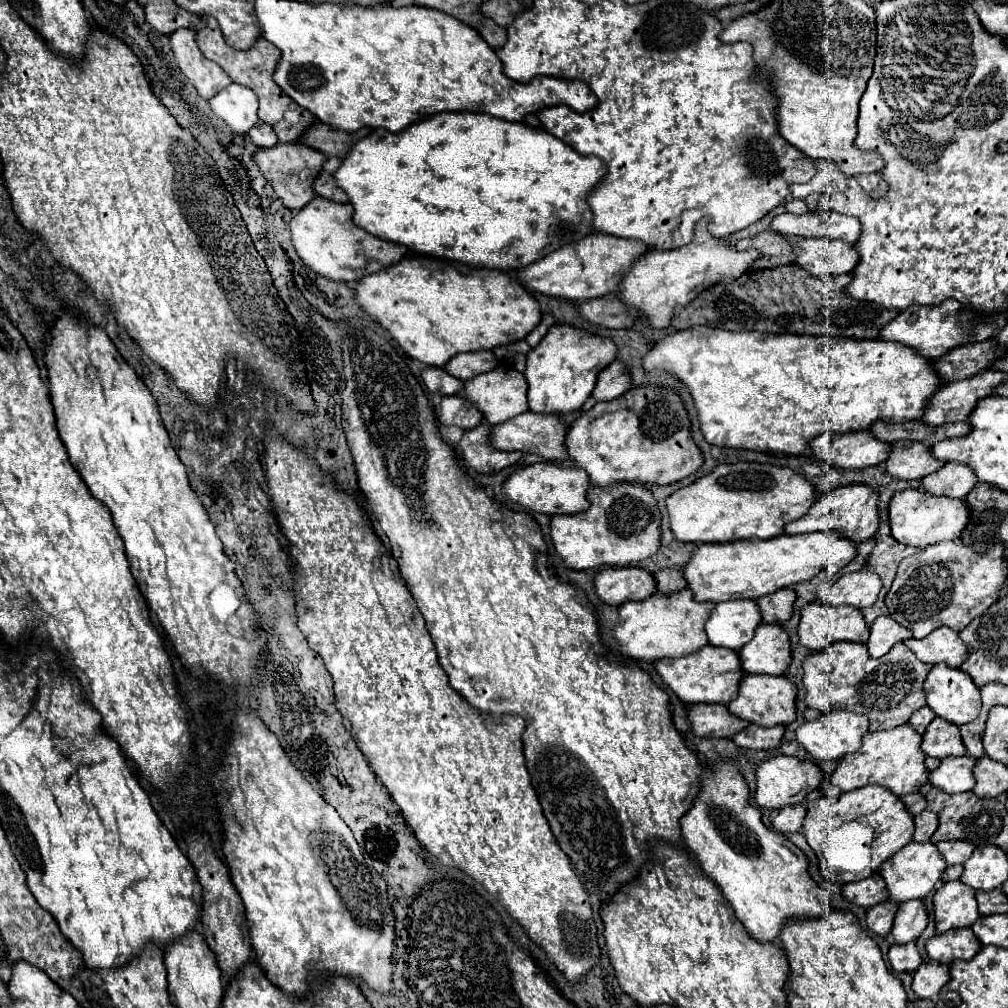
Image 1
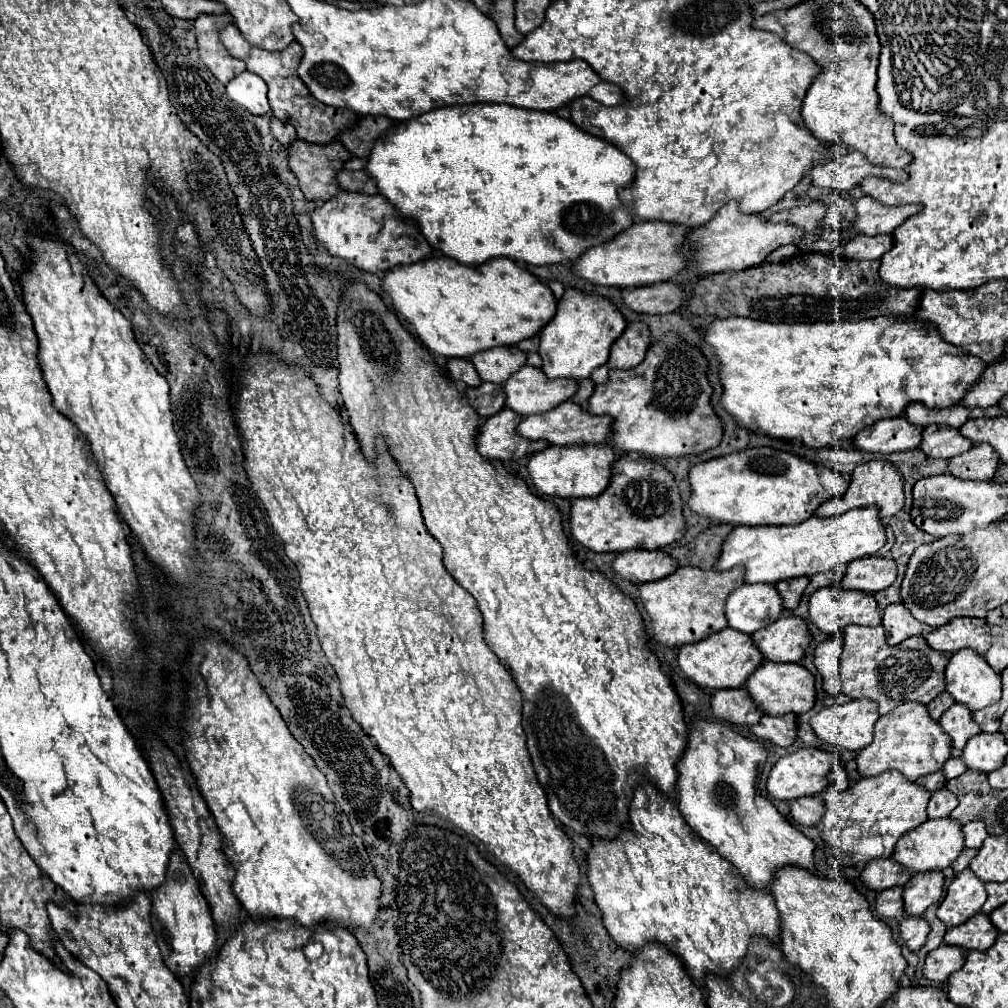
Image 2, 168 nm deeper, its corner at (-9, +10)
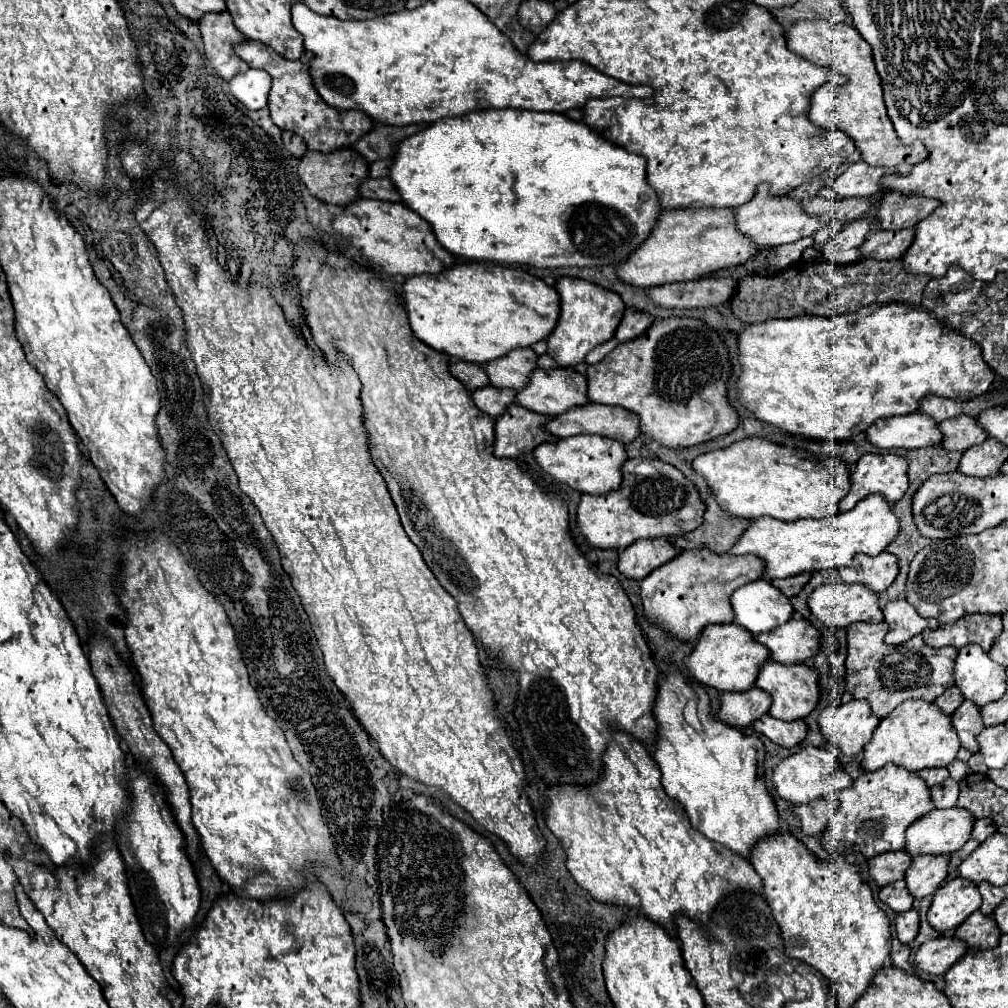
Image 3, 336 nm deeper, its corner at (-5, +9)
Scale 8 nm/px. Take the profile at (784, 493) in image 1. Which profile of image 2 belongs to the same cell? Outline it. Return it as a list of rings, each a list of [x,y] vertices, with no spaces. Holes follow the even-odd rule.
[[[756,447],[756,449],[744,449],[732,455],[716,457],[706,463],[698,463],[690,469],[690,499],[688,507],[696,517],[704,517],[712,521],[714,525],[728,523],[728,525],[792,525],[806,521],[826,499],[842,495],[846,491],[846,481],[840,473],[822,467],[822,473],[818,467],[806,459],[800,459],[792,453],[778,451],[772,447]]]

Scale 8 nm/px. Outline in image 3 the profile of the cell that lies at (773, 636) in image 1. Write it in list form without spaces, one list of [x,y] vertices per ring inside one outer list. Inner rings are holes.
[[[792,618],[776,630],[756,636],[772,654],[770,658],[782,664],[800,664],[818,654],[818,630],[804,618]]]

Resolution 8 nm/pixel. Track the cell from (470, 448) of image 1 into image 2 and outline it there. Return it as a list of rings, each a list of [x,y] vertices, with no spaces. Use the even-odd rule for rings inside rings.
[[[508,407],[486,419],[476,435],[476,445],[480,455],[488,459],[508,461],[508,459],[520,459],[532,453],[534,449],[540,451],[548,445],[546,441],[532,443],[524,437],[520,439],[520,435],[516,433],[518,423],[520,423],[520,415]]]

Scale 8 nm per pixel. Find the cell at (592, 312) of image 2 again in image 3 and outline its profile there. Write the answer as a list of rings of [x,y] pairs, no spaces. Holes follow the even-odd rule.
[[[560,278],[556,282],[556,290],[562,298],[562,312],[560,312],[558,326],[548,336],[548,354],[558,364],[576,366],[586,358],[586,354],[594,346],[598,346],[614,336],[626,306],[616,292],[606,290],[588,280],[580,280],[580,278]]]

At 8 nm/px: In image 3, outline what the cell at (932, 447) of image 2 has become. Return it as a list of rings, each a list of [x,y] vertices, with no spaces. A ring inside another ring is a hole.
[[[970,416],[948,418],[946,422],[940,424],[940,430],[944,434],[942,446],[950,452],[954,450],[964,452],[988,438],[988,434],[984,434],[984,430],[978,426],[978,420]]]

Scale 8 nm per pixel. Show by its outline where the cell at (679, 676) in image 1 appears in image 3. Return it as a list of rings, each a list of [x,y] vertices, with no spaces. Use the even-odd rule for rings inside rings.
[[[710,624],[704,628],[694,652],[686,658],[690,674],[704,686],[712,686],[720,692],[744,692],[754,688],[760,666],[770,658],[770,652],[760,642],[754,642],[752,634],[738,624]]]

